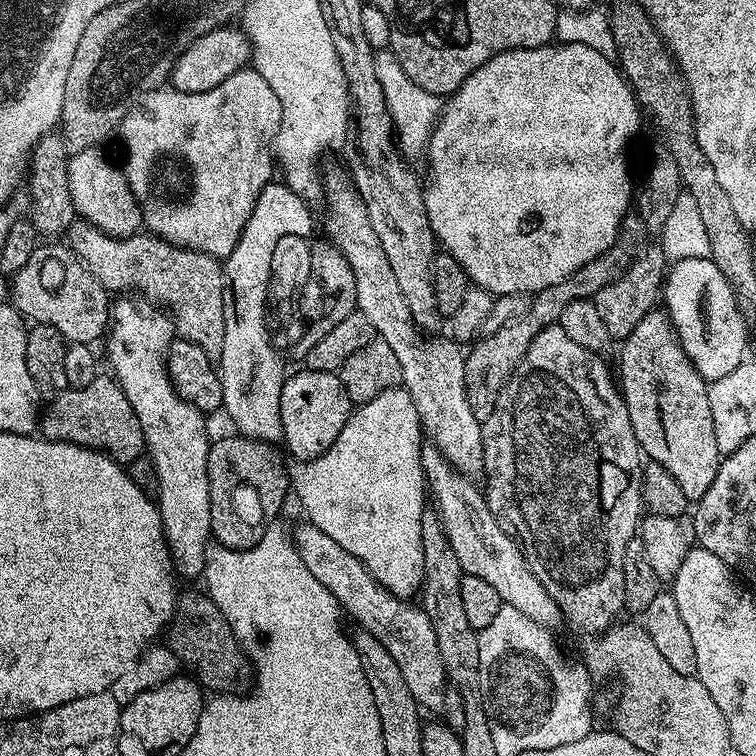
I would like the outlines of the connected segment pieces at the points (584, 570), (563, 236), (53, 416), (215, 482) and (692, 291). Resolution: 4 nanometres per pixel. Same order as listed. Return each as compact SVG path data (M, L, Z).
M559 323L552 324L549 328L544 328L534 338L534 342L530 346L530 350L522 358L520 365L514 370L514 374L504 384L499 394L496 395L496 403L492 406L492 413L490 418L482 421L482 450L484 451L484 471L482 473L483 479L488 479L488 488L483 489L485 498L488 499L488 509L490 514L494 514L494 518L498 522L498 526L502 526L502 530L506 530L506 534L512 537L520 546L521 552L524 554L524 561L528 564L528 569L534 574L534 578L538 578L538 582L542 582L542 586L546 586L546 590L550 594L550 598L554 598L556 607L559 608L561 617L566 621L570 627L578 632L592 632L588 634L599 634L604 632L607 628L611 628L616 616L619 612L625 611L624 607L624 559L626 558L626 546L631 540L637 539L640 521L642 519L642 501L640 499L640 469L642 467L642 453L640 451L640 443L634 434L634 426L630 426L630 414L628 407L624 401L624 397L618 387L617 381L608 373L608 368L604 365L603 355L591 352L586 346L578 346L578 342L574 342L574 338L570 338L570 334L566 334L566 330L560 328Z
M549 42L541 48L515 48L506 50L490 62L478 66L470 78L460 85L457 92L447 97L436 128L428 140L426 161L428 160L428 181L422 184L424 205L430 226L434 230L439 247L452 255L466 270L469 281L477 288L484 288L493 296L506 294L535 294L570 278L586 262L594 262L616 243L620 229L634 200L634 180L628 173L628 140L636 136L642 121L642 109L632 95L631 87L624 79L619 67L609 57L590 50L581 44L561 44Z
M97 374L94 382L89 382L87 386L68 387L47 401L38 432L45 440L57 440L63 444L77 444L96 452L105 452L121 466L131 464L146 452L138 414L134 414L126 394L111 375Z
M239 434L231 435L232 436L224 436L221 438L221 440L213 439L208 445L208 481L210 482L210 518L212 519L212 535L214 537L215 543L221 544L222 546L226 546L227 548L252 548L255 546L256 543L260 541L260 539L262 538L262 534L266 534L266 530L268 529L269 524L273 523L273 521L275 521L277 517L279 517L276 515L279 514L280 507L282 507L284 504L284 499L286 499L287 496L290 496L290 468L287 463L284 465L285 457L282 455L282 452L282 457L280 457L279 450L276 449L276 446L273 446L271 443L262 440L253 440L251 436L242 436Z
M703 256L675 261L666 272L662 304L672 319L688 361L703 380L711 382L726 378L734 366L744 363L744 320L740 317L736 292L711 258Z

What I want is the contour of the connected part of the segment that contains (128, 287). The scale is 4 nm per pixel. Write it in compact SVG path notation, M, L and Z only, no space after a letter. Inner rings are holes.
M83 222L68 229L66 244L109 293L139 294L145 301L163 306L183 339L202 346L208 356L219 357L222 338L226 338L224 265L221 261L205 252L174 246L161 236L137 234L130 238L114 238Z

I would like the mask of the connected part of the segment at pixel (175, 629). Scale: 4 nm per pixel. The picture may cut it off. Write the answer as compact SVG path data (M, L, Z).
M203 591L188 592L185 596L183 593L179 597L178 611L167 629L167 636L166 646L180 659L185 669L193 668L188 670L200 672L199 683L209 693L240 694L253 683L252 661L240 647L222 610L218 610L218 606L214 606L214 602Z

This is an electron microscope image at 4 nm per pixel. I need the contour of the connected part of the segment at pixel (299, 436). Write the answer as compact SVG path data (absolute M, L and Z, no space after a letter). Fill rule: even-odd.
M299 371L293 376L291 373L280 385L280 421L283 443L288 443L287 455L292 455L293 461L303 462L330 450L338 434L342 434L354 405L337 373Z

